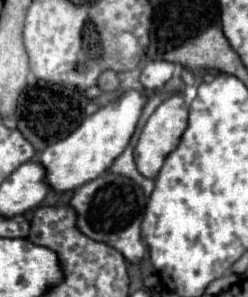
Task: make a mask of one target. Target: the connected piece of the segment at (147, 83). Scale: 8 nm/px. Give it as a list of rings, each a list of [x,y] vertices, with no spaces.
[[[151,60],[145,64],[141,72],[141,84],[147,90],[157,90],[173,76],[173,72],[175,72],[175,64],[165,60]]]

